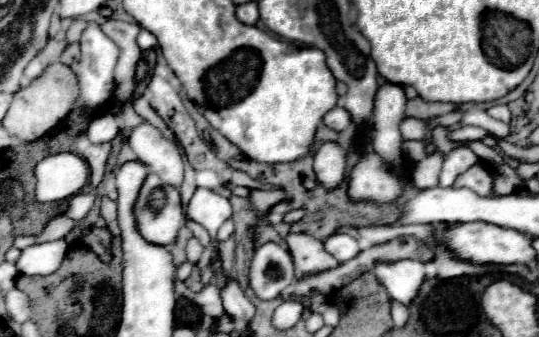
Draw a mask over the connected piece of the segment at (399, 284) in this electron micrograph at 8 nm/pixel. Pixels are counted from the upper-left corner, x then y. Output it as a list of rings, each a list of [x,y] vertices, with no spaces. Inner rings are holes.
[[[415,259],[377,261],[373,273],[391,299],[409,305],[425,279],[425,265]]]

